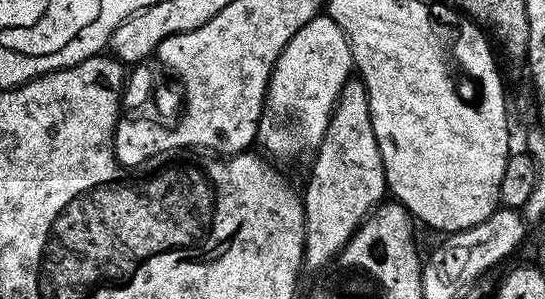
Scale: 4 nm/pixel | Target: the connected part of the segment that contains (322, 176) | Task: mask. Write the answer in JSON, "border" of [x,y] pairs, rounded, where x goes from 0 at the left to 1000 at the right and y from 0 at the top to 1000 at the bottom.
{"border":[[[640,258],[617,328],[617,361],[602,408],[594,468],[576,508],[572,589],[554,635],[558,682],[558,876],[556,890],[594,893],[615,870],[624,839],[646,799],[646,783],[659,773],[661,749],[699,689],[703,652],[712,639],[708,579],[701,552],[701,512],[694,498],[694,458],[686,458],[686,418],[679,405],[679,338],[659,258]]]}

